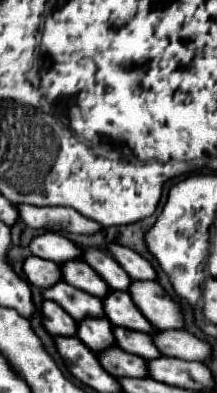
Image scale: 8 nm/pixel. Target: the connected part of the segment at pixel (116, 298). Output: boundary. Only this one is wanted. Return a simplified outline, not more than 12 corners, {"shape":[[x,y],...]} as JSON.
{"shape":[[110,289],[104,317],[118,327],[150,331],[126,291]]}

